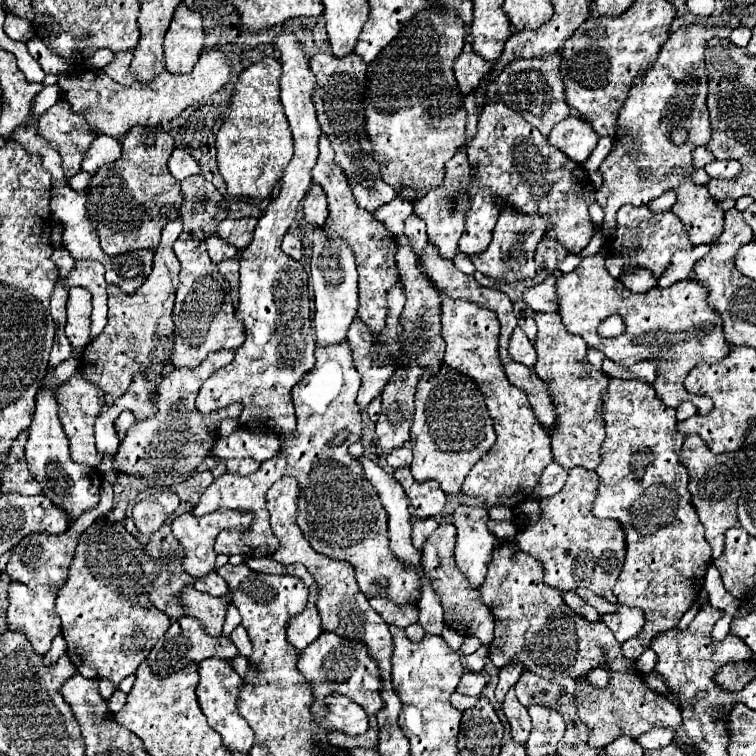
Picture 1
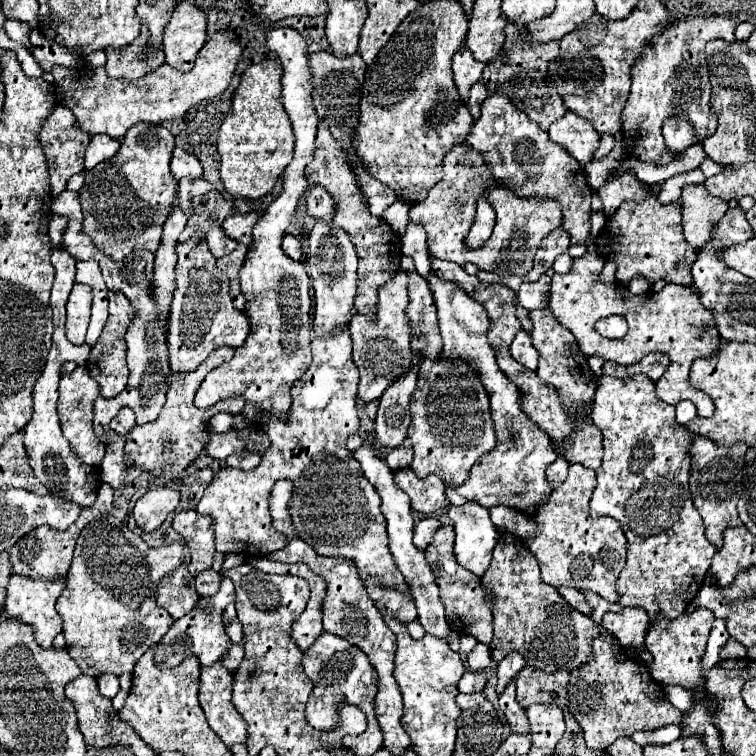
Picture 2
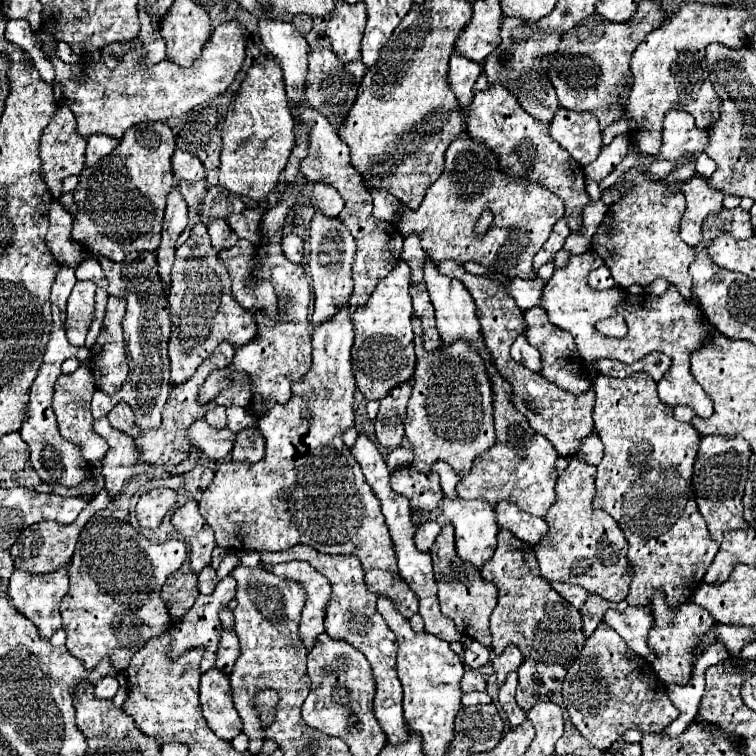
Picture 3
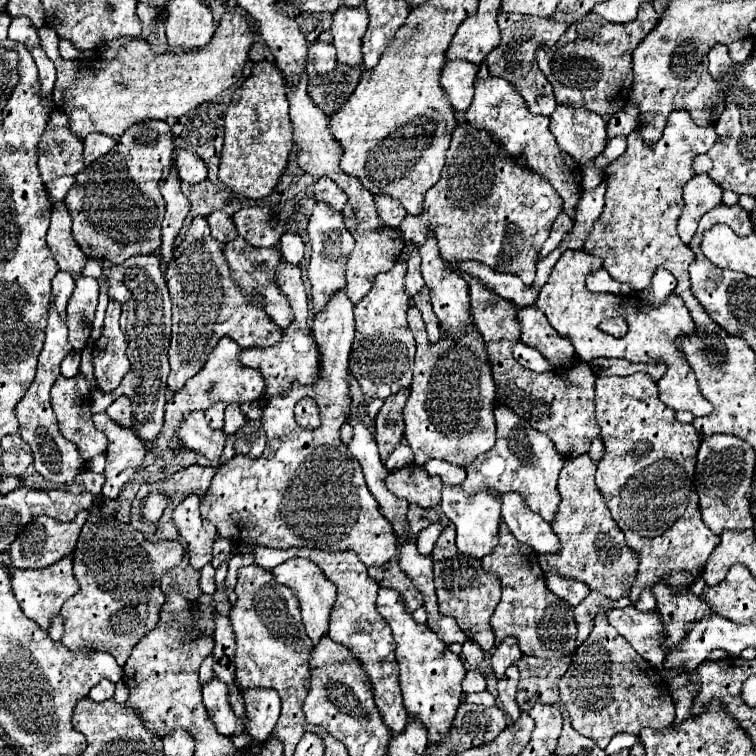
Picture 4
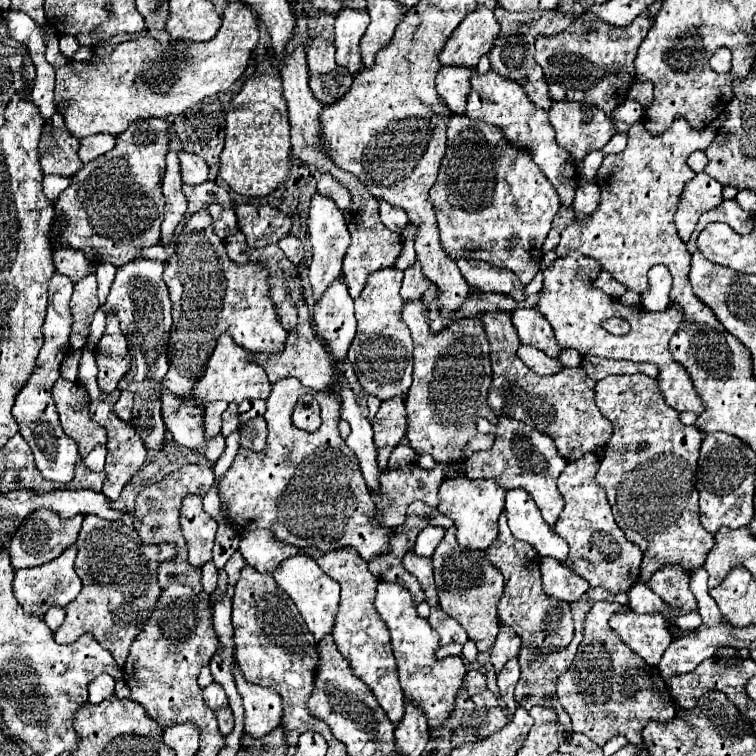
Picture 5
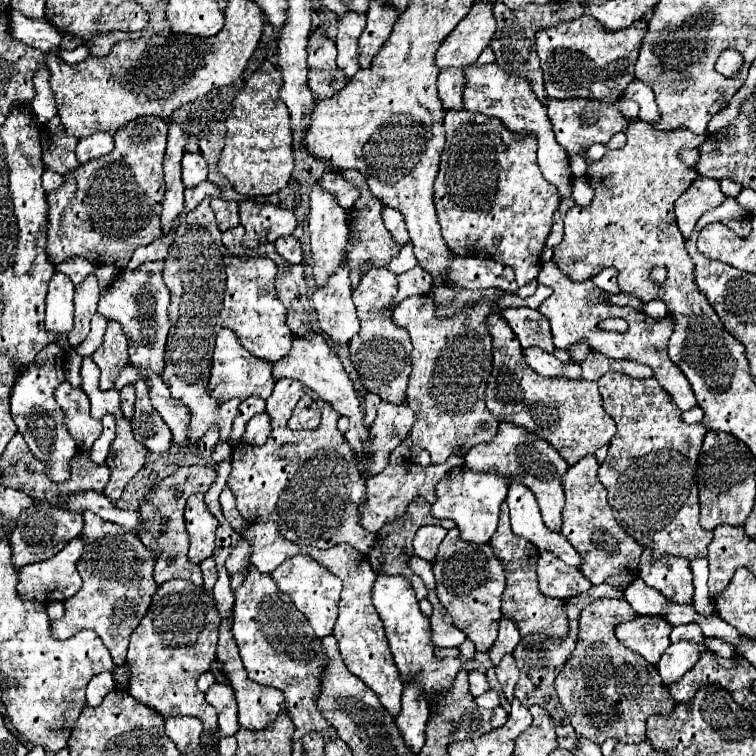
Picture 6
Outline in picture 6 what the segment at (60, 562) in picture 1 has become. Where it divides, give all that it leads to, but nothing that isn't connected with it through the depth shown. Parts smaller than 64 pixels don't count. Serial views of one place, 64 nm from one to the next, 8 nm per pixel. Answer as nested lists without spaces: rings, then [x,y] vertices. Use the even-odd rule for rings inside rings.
[[[32,506],[20,514],[18,524],[10,536],[12,562],[16,568],[22,568],[32,562],[42,562],[56,556],[70,540],[74,540],[82,532],[82,514],[62,510],[58,506]]]

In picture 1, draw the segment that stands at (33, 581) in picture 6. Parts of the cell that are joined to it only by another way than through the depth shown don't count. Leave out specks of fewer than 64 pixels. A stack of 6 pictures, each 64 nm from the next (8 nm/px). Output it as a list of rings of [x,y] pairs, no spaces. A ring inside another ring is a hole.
[[[12,582],[10,584],[10,606],[8,606],[8,630],[16,630],[26,634],[26,638],[30,640],[32,648],[44,656],[50,650],[52,638],[56,634],[60,634],[60,616],[54,610],[54,602],[58,596],[58,588],[54,586],[36,586],[36,588],[28,588],[26,584],[20,582]]]

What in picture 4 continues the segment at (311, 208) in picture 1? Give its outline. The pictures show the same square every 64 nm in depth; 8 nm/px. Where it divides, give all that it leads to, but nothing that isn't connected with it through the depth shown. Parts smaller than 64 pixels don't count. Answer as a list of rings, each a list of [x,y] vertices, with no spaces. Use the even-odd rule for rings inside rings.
[[[320,178],[316,184],[314,184],[314,196],[318,202],[326,202],[330,204],[330,208],[342,212],[342,208],[346,206],[346,196],[344,192],[330,180],[330,178]]]

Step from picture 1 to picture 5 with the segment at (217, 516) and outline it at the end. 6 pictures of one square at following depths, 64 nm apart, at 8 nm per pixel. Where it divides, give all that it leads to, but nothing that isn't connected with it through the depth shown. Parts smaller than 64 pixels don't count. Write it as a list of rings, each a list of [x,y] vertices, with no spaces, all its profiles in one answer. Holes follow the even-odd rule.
[[[188,494],[182,500],[180,528],[188,544],[190,564],[202,568],[208,560],[212,560],[212,544],[218,524],[202,510],[202,498],[198,494]]]

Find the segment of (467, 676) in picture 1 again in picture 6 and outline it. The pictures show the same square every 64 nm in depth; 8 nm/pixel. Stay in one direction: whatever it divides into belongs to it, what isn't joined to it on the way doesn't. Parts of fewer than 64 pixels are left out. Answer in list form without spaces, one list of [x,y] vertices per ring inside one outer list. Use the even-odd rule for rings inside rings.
[[[472,670],[472,672],[470,672],[470,694],[472,694],[472,696],[480,696],[480,694],[484,694],[484,692],[488,692],[488,690],[490,690],[490,686],[488,686],[488,682],[486,682],[484,672]]]

